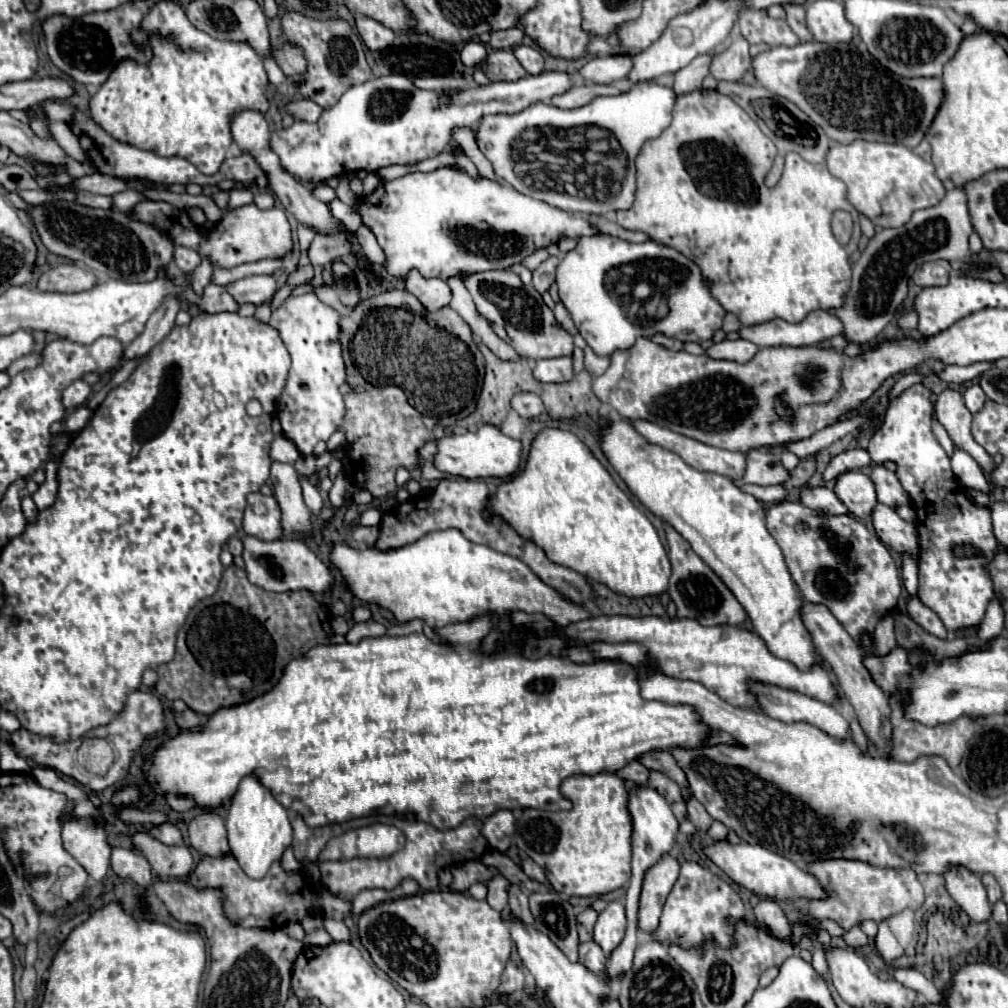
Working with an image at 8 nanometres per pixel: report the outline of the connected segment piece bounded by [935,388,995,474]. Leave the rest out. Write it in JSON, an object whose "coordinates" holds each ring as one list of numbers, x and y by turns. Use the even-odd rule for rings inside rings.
{"coordinates":[[945,388,939,394,935,412,937,412,937,418,941,420,941,424,947,428,951,440,959,448,969,452,987,474,991,474,995,468,995,458,991,454,987,454,985,448,973,440,973,436,971,436,973,415,967,410,961,392]]}

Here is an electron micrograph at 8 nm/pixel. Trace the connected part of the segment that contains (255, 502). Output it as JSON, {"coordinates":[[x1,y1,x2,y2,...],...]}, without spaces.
{"coordinates":[[261,492,249,494,245,516,243,516,243,530,245,534,267,542,285,538,277,500,273,496,263,496]]}

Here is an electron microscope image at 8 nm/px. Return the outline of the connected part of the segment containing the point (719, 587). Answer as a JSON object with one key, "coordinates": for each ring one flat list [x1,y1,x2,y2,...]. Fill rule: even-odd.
{"coordinates":[[669,524,665,526,667,546,669,546,669,560,671,560,671,578,669,578,669,594,671,600,677,604,677,616,679,618,695,618,703,622,705,626,723,624,739,626,745,622,747,614,743,606,737,602,737,598,731,594,731,590,723,584,723,580,691,550,689,542]]}

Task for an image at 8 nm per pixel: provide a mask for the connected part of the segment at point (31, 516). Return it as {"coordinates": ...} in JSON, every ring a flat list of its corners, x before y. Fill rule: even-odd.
{"coordinates":[[27,494,27,496,23,496,23,502,21,502,21,508,23,508,23,514,25,514,25,518,27,518,27,522,35,522,35,518,37,518,37,506,35,506,35,502,33,502,33,498]]}

